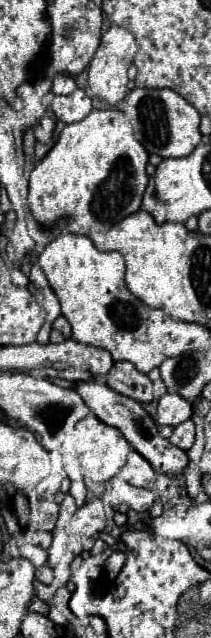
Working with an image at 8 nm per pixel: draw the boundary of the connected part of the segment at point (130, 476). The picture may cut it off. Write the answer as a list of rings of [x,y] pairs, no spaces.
[[[131,450],[125,468],[117,476],[121,480],[127,480],[133,486],[141,486],[141,488],[153,490],[157,472],[151,468],[151,464],[147,464],[147,460],[143,460],[143,456],[139,456],[135,450]]]

